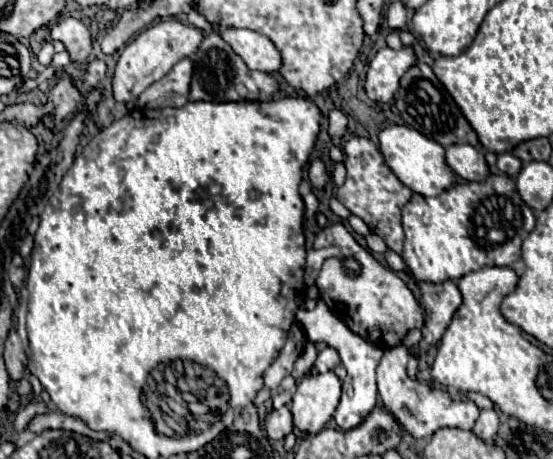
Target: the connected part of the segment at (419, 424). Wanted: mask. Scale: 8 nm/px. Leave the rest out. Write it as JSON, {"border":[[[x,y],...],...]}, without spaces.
{"border":[[[398,344],[396,348],[386,348],[376,370],[380,400],[402,424],[402,428],[408,430],[414,438],[430,438],[438,428],[446,428],[446,426],[472,430],[472,424],[476,422],[480,408],[464,392],[436,390],[436,388],[430,388],[428,384],[420,384],[408,378],[406,374],[408,358],[410,358],[410,352],[404,344]]]}

